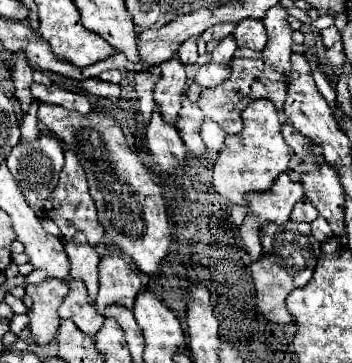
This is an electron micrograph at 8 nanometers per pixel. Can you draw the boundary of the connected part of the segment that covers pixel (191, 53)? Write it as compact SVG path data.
M191 37L187 41L183 41L183 45L179 47L179 59L181 63L195 63L197 61L197 39Z

